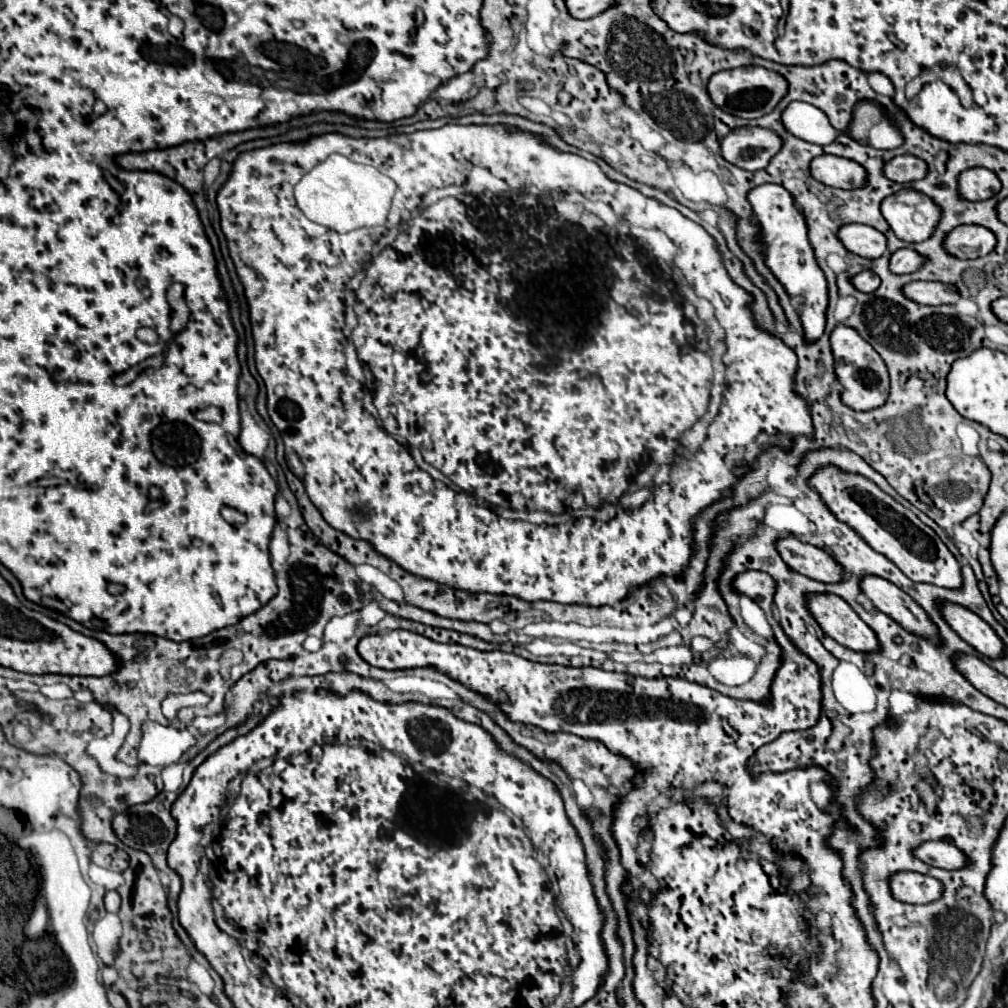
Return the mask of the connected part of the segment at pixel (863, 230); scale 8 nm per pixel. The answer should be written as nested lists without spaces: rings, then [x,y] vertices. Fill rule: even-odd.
[[[858,223],[844,225],[840,227],[838,237],[848,251],[866,259],[878,259],[888,249],[886,235],[882,235],[878,229],[870,225],[858,225]]]

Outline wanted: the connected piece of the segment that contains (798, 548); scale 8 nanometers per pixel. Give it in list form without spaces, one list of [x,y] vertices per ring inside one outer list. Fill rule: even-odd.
[[[786,537],[780,539],[776,547],[788,567],[810,579],[822,583],[840,583],[844,579],[842,565],[832,555],[814,545],[808,545],[796,537]]]

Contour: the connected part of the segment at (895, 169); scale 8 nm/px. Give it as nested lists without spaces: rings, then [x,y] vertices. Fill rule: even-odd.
[[[900,155],[884,165],[884,173],[896,183],[912,183],[926,177],[926,161],[914,155]]]

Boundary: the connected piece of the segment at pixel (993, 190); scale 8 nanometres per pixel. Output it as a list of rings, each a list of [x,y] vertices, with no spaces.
[[[974,167],[960,173],[958,189],[960,195],[968,201],[982,201],[994,197],[1002,189],[1002,183],[998,175],[994,175],[994,171],[986,167]]]

